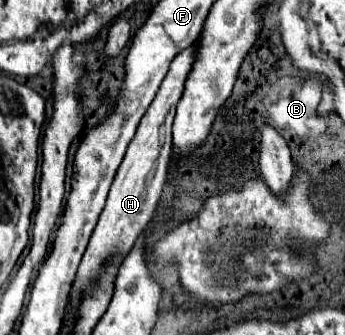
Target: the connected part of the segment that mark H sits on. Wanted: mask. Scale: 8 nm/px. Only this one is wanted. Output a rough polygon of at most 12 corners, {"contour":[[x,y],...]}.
{"contour":[[199,39],[169,67],[113,179],[73,293],[151,221]]}

